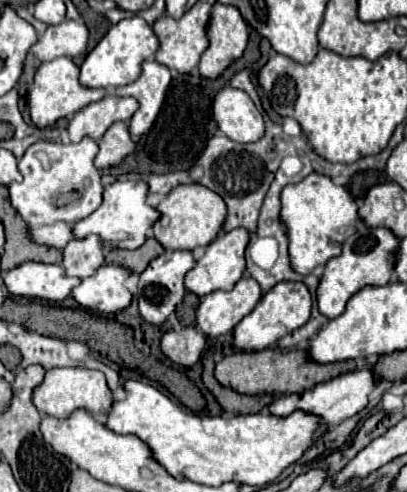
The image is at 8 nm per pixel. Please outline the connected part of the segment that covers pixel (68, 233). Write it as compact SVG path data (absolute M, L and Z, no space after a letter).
M57 222L51 226L29 228L29 234L39 244L47 244L47 246L55 246L55 248L63 250L69 244L69 240L73 238L73 228L65 222Z

